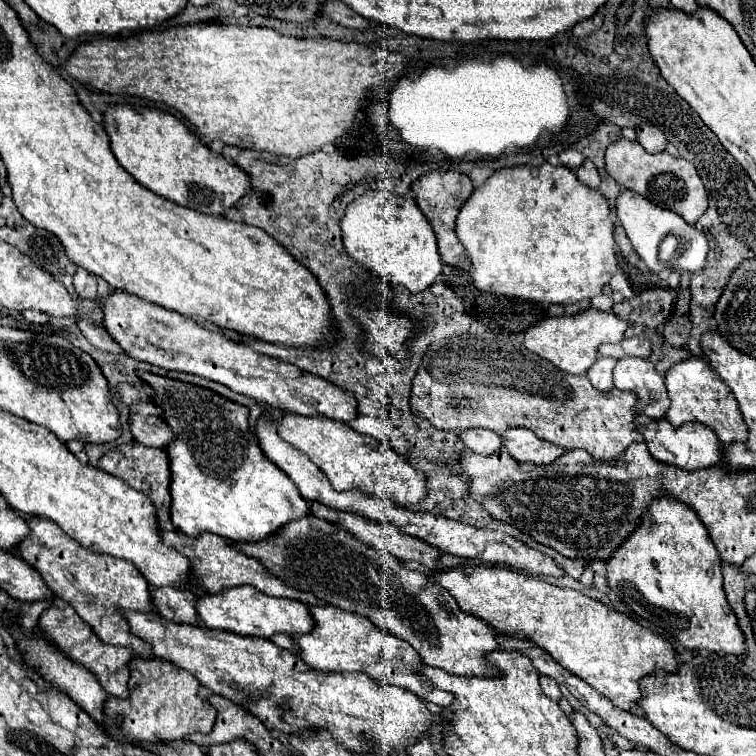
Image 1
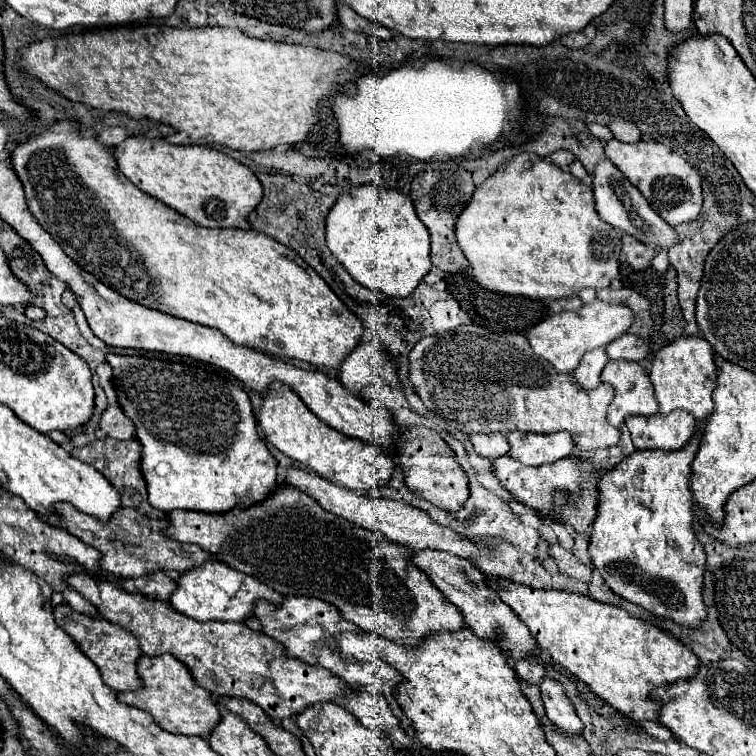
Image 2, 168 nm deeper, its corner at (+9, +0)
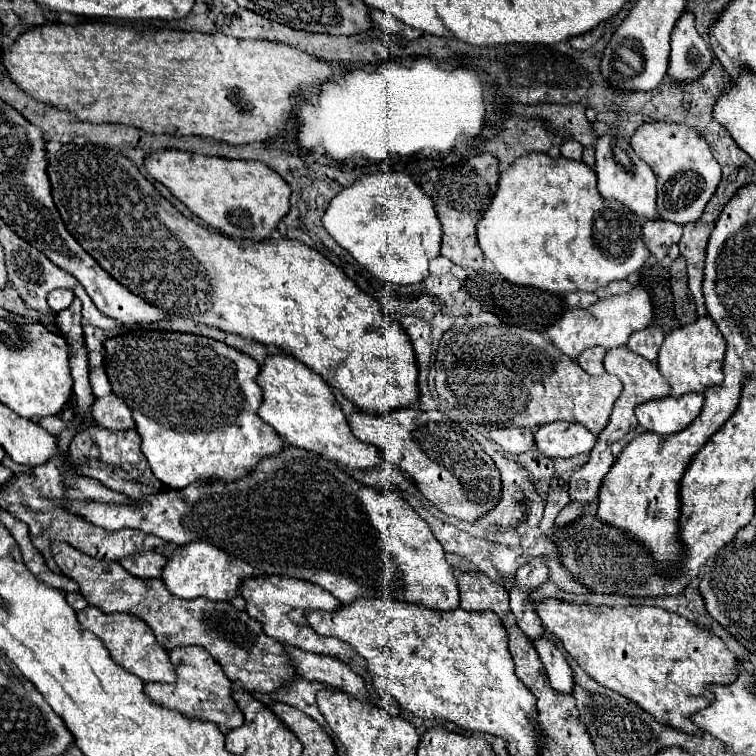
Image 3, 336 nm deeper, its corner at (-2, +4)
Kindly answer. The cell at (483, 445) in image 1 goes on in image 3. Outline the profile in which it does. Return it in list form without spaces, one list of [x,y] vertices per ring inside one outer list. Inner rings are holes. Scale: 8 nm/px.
[[[496,429],[490,433],[490,439],[504,451],[510,455],[518,455],[524,453],[528,449],[534,447],[534,439],[532,439],[532,429]]]

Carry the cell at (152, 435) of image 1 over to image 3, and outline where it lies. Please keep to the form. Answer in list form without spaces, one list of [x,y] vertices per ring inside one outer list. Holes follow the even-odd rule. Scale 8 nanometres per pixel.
[[[106,395],[98,397],[92,405],[92,417],[100,427],[108,427],[112,431],[128,431],[134,429],[132,411],[120,397]]]

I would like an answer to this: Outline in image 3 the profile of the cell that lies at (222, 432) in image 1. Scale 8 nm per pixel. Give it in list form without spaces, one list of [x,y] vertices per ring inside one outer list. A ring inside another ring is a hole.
[[[136,329],[106,341],[104,365],[114,395],[132,409],[142,437],[142,451],[154,477],[168,489],[180,491],[192,483],[234,483],[252,473],[262,459],[276,457],[284,447],[276,431],[258,417],[258,407],[262,405],[262,389],[256,383],[258,363],[220,341],[186,333]]]

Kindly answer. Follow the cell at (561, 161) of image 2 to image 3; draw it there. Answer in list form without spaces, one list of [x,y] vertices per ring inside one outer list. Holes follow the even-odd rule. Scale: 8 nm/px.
[[[566,141],[562,147],[560,147],[560,151],[562,151],[562,155],[564,157],[570,157],[570,159],[582,159],[582,145],[578,143],[578,141]]]

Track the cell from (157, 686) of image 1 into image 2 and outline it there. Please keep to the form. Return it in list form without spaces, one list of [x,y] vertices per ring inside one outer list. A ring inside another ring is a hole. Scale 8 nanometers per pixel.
[[[157,655],[157,657],[141,657],[139,659],[139,675],[143,679],[143,689],[139,691],[121,691],[117,697],[123,703],[137,705],[139,709],[149,711],[155,721],[167,729],[169,733],[177,735],[199,735],[199,737],[209,737],[213,727],[221,721],[221,713],[217,709],[215,697],[201,689],[193,675],[189,675],[189,669],[175,659],[173,655]]]

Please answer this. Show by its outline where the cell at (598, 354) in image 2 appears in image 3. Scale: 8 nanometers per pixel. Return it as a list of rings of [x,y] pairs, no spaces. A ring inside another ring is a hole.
[[[586,349],[576,361],[578,365],[588,373],[588,375],[594,375],[594,377],[600,377],[606,373],[604,369],[604,355],[606,355],[606,349]]]

